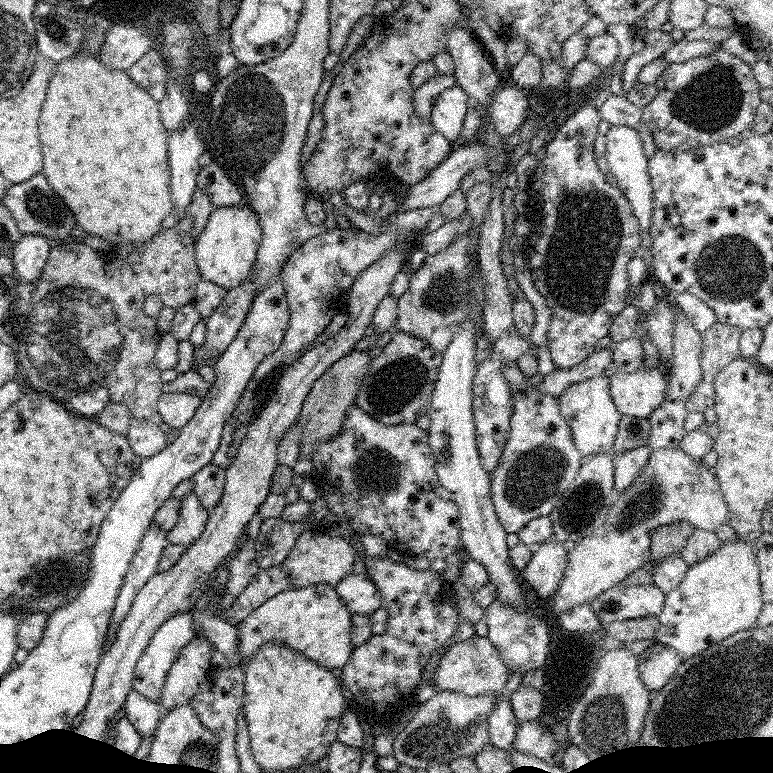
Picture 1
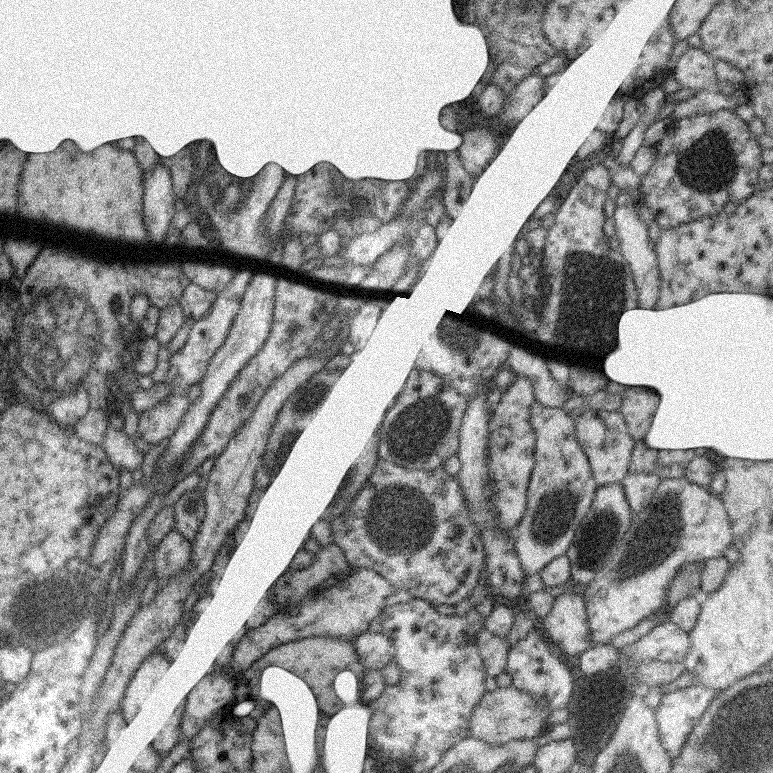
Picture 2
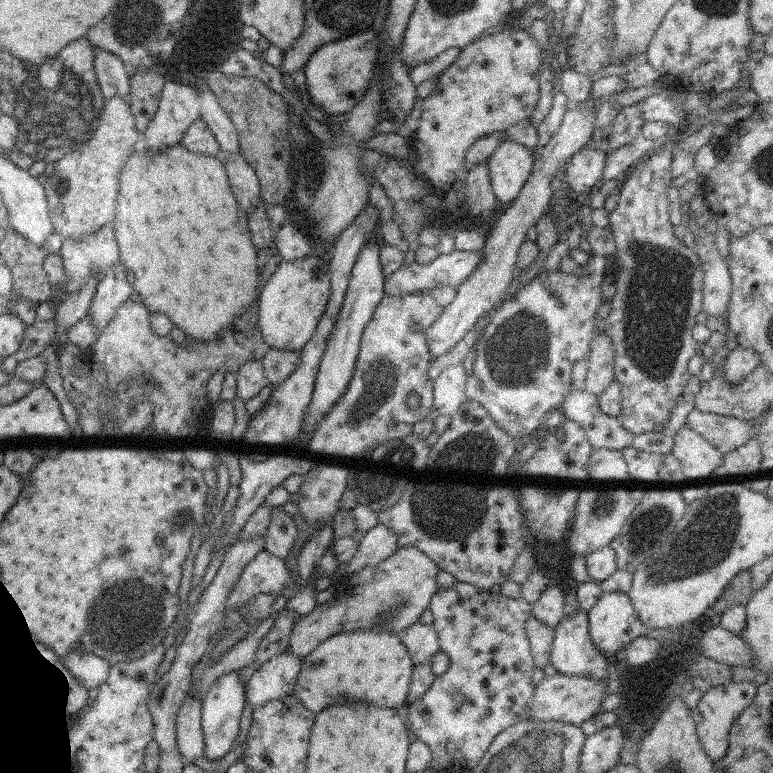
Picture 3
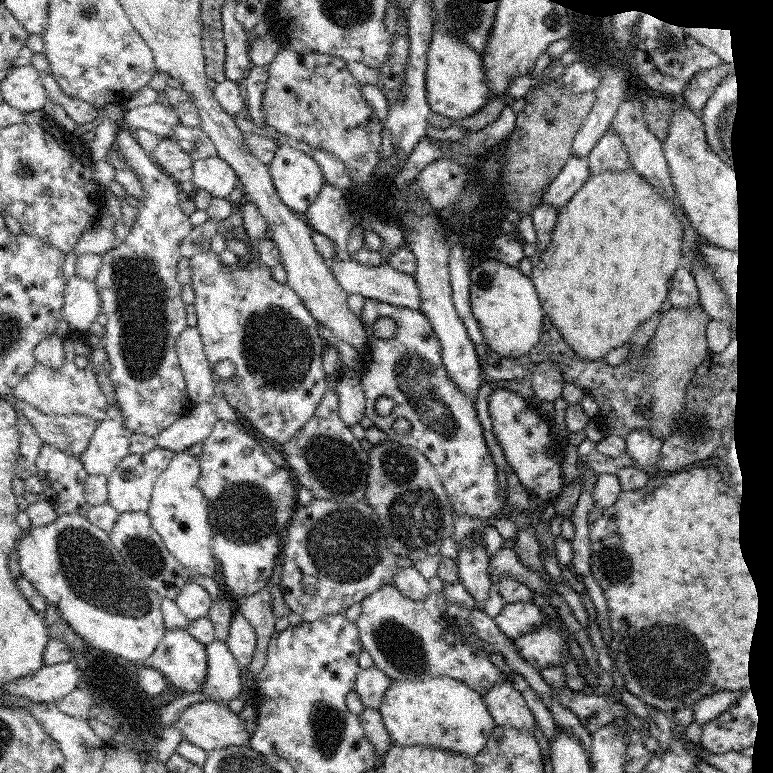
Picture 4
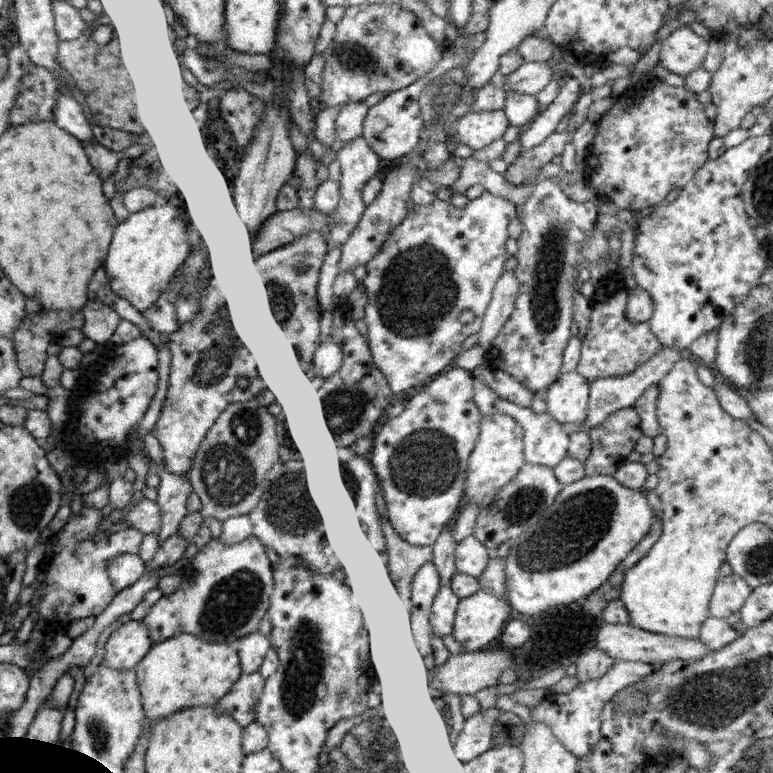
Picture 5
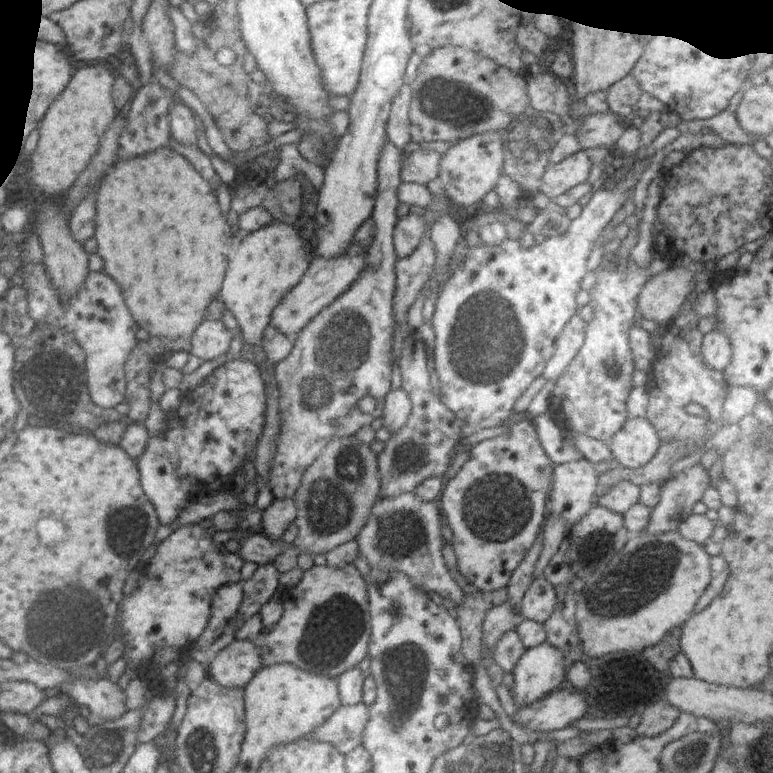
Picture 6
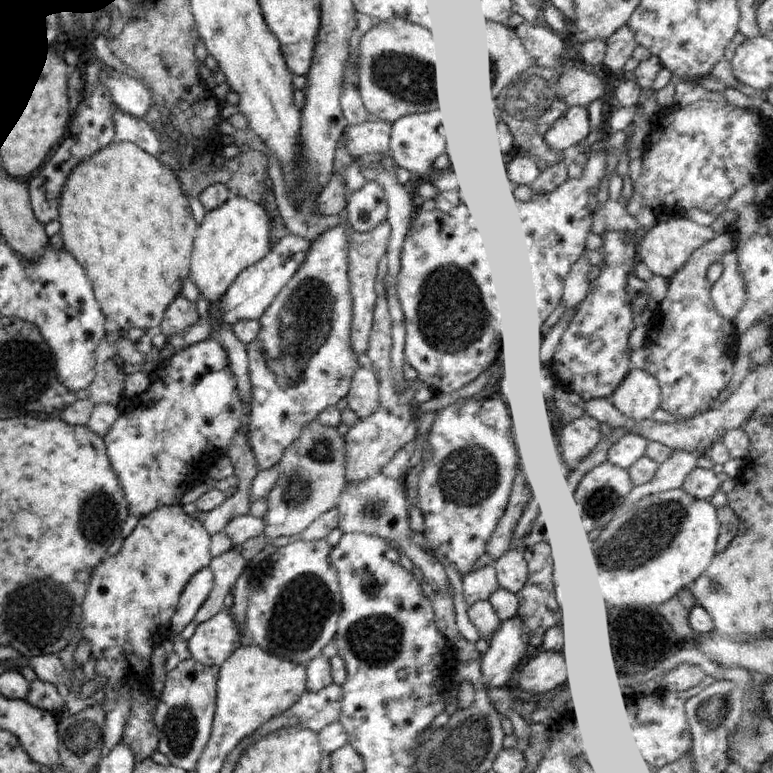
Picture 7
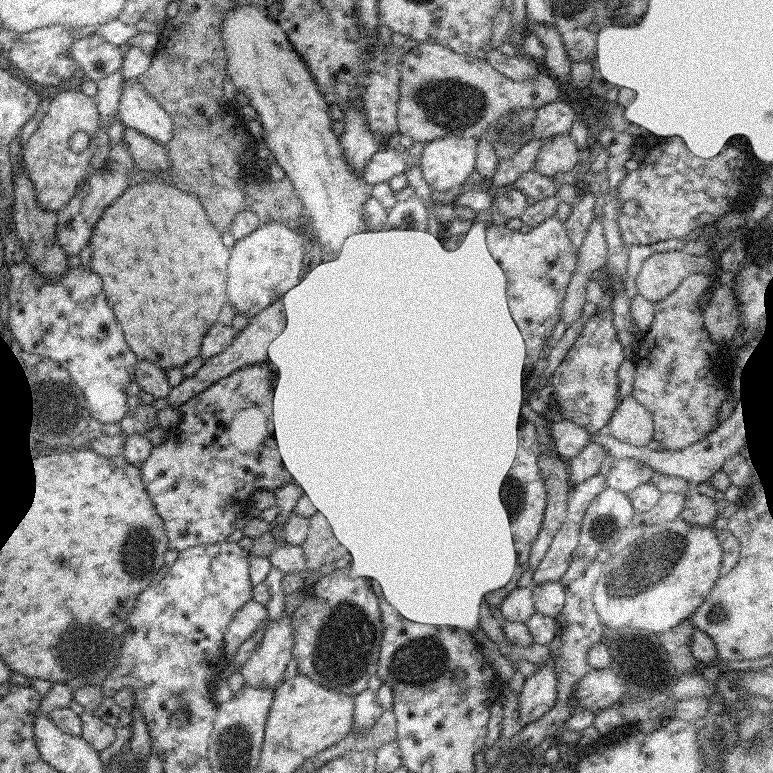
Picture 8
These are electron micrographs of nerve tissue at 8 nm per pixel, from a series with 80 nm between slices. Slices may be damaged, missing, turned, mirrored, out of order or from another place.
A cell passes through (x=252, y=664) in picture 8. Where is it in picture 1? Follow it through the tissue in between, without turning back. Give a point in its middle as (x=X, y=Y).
(x=185, y=676)

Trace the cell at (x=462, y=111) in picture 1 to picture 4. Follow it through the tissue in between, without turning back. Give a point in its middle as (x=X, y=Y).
(x=297, y=180)

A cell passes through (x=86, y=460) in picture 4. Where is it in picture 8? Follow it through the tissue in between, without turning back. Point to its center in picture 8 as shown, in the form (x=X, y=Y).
(x=632, y=422)

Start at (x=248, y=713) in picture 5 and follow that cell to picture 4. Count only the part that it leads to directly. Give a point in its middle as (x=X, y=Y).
(x=371, y=723)

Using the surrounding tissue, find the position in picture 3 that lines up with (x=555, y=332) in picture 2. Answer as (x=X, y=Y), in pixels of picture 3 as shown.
(x=619, y=321)

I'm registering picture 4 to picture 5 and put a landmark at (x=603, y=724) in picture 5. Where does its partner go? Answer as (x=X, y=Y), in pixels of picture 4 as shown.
(x=62, y=766)

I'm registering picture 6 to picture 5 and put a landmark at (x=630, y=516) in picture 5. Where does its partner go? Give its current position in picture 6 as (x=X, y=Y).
(x=697, y=568)

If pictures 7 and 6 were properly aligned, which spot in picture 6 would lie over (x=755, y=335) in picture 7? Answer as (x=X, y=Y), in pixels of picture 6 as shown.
(x=747, y=386)

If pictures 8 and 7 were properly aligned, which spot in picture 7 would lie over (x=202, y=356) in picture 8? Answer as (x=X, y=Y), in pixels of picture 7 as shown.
(x=170, y=323)

